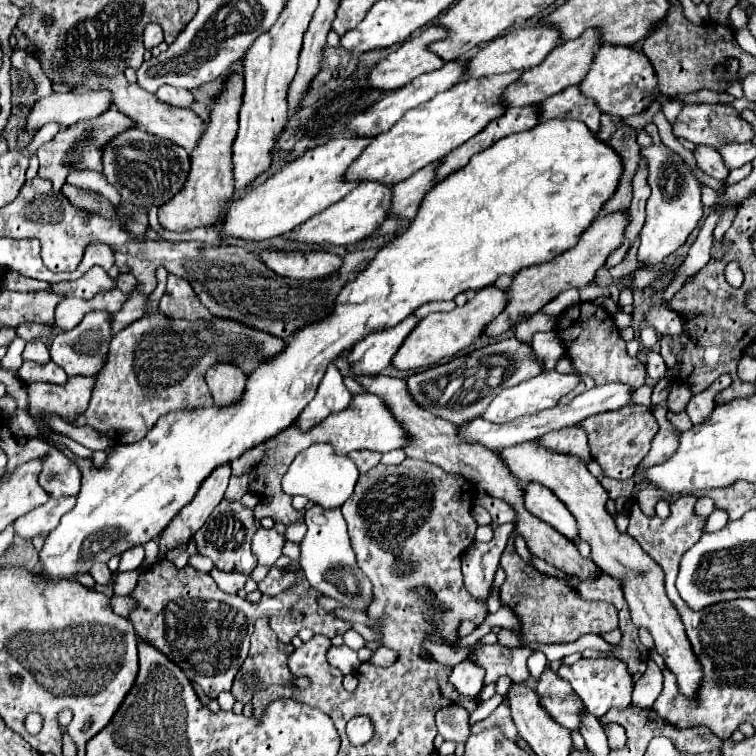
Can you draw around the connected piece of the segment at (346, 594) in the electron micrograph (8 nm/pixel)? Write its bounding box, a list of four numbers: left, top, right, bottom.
[300,508,372,610]

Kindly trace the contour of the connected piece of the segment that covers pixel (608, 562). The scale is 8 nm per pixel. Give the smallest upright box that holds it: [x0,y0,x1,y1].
[498,440,702,700]

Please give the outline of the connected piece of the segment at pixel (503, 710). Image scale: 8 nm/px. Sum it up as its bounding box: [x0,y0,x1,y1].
[470,701,518,742]

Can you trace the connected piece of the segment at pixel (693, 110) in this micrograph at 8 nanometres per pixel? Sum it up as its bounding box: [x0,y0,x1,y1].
[672,104,754,148]

